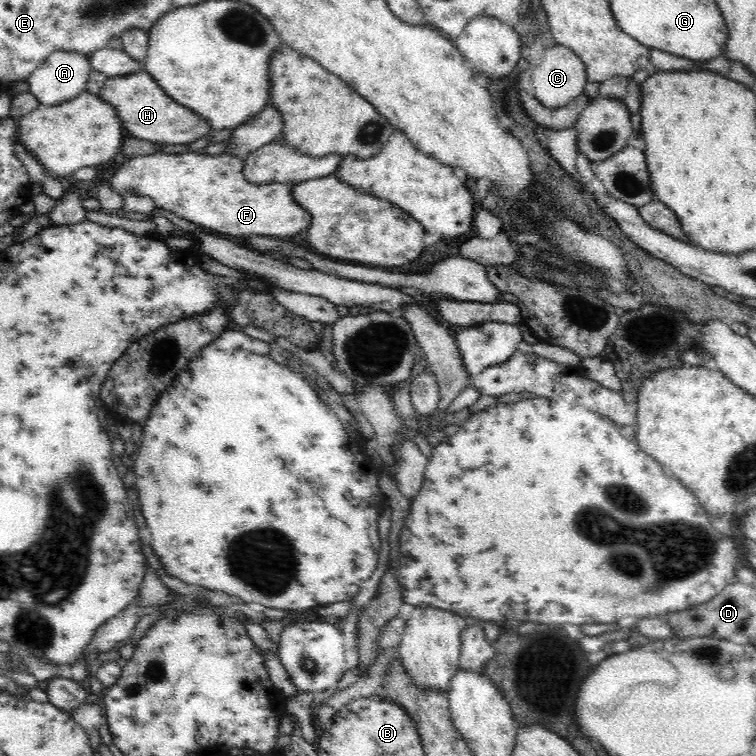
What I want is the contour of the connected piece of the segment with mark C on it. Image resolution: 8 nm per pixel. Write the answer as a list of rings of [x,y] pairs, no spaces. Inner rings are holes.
[[[555,45],[547,48],[542,56],[540,64],[532,72],[534,95],[546,108],[560,108],[576,98],[579,98],[589,82],[584,61],[568,47]]]

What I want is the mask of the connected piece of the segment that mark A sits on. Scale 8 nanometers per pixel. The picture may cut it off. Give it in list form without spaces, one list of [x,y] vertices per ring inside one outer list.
[[[60,50],[52,52],[26,82],[40,104],[52,106],[85,92],[91,72],[90,56]]]

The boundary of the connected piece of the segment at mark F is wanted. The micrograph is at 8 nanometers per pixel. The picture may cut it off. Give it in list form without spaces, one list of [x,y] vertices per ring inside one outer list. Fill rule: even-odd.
[[[171,150],[169,152],[158,152],[146,156],[136,156],[120,168],[108,170],[107,178],[114,192],[125,195],[148,196],[154,200],[158,208],[170,210],[194,224],[202,224],[206,228],[232,234],[232,236],[292,236],[298,234],[302,228],[310,226],[309,212],[306,212],[296,201],[292,199],[292,188],[296,182],[274,182],[274,184],[252,184],[245,179],[243,168],[245,159],[231,154],[209,155],[202,153],[183,152]]]

